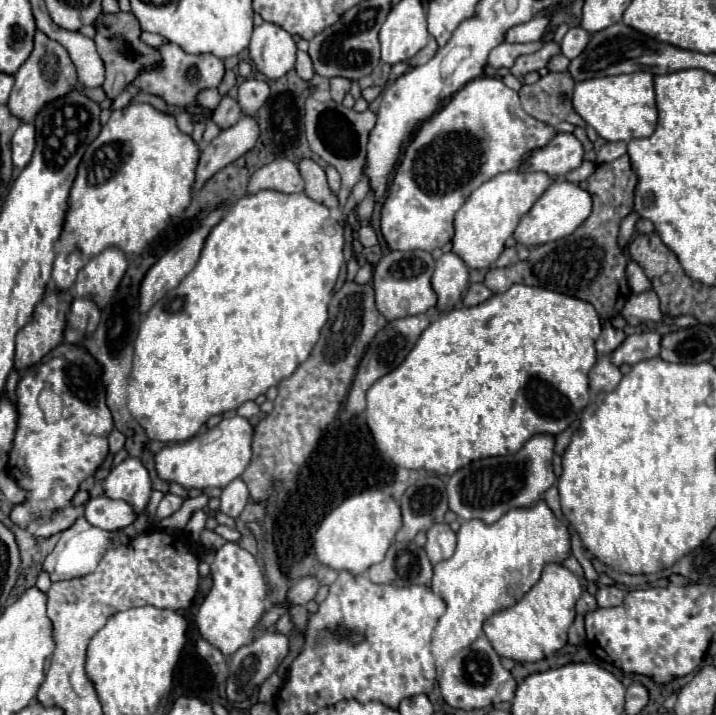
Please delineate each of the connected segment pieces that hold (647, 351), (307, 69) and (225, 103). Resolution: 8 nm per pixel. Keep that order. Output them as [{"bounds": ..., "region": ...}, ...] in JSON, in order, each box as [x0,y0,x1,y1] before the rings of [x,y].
[{"bounds":[610,333,660,365],"region":[[[642,333],[642,335],[630,335],[624,342],[610,355],[614,365],[624,365],[624,363],[638,363],[642,359],[652,359],[660,351],[660,335],[658,333]]]},{"bounds":[296,51,314,83],"region":[[[298,51],[298,55],[296,55],[296,73],[306,81],[306,83],[310,83],[312,81],[312,77],[314,77],[314,69],[312,69],[312,61],[310,61],[310,57],[308,57],[308,53],[304,53],[304,51]]]},{"bounds":[212,97,242,129],"region":[[[224,97],[220,101],[220,105],[212,111],[212,121],[220,127],[220,129],[228,129],[232,125],[238,123],[238,119],[242,117],[242,111],[240,111],[240,105],[232,99],[232,97]]]}]

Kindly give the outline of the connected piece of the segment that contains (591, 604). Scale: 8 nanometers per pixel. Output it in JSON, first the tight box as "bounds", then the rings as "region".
{"bounds":[576,591,598,615],"region":[[[584,591],[582,597],[580,597],[578,603],[576,603],[576,613],[578,613],[578,615],[586,615],[586,613],[592,613],[594,609],[598,609],[594,595],[590,595],[588,591]]]}

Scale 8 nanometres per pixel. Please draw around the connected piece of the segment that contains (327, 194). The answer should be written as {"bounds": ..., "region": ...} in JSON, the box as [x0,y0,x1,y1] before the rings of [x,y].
{"bounds":[298,159,338,207],"region":[[[302,159],[298,163],[298,169],[300,169],[300,175],[306,183],[306,195],[326,207],[336,207],[338,205],[338,199],[336,195],[330,191],[328,183],[326,183],[326,173],[324,169],[312,161],[312,159]]]}

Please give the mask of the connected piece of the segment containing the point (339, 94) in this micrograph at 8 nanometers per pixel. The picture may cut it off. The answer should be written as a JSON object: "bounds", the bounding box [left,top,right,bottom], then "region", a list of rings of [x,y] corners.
{"bounds":[330,77,350,101],"region":[[[334,77],[334,79],[330,79],[330,97],[334,99],[334,101],[342,101],[344,99],[344,95],[348,93],[348,89],[350,89],[350,81],[348,79],[344,79],[344,77]]]}

